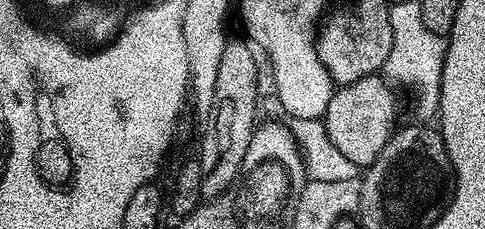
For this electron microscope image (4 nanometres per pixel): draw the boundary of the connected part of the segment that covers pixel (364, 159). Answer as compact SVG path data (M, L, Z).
M377 74L369 75L338 87L323 117L327 138L331 138L336 148L361 170L375 162L391 135L389 123L393 120L393 92L379 77Z

